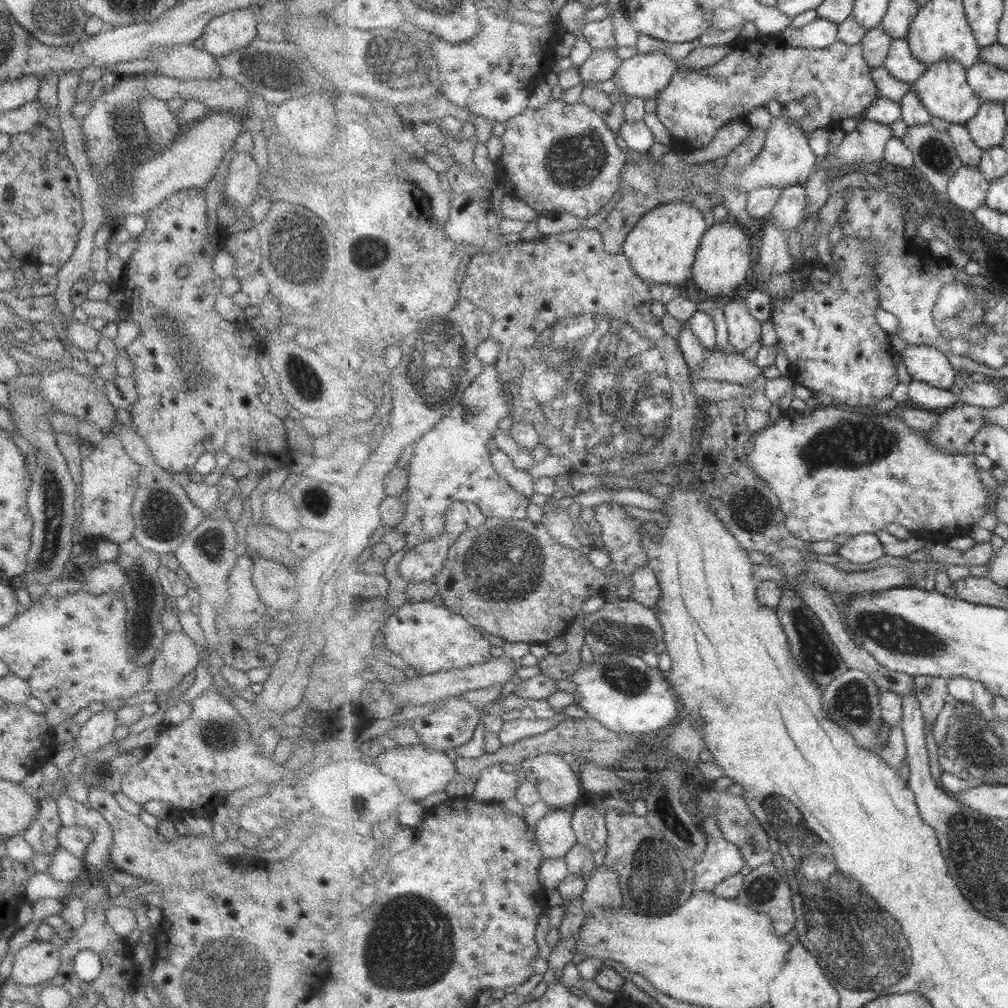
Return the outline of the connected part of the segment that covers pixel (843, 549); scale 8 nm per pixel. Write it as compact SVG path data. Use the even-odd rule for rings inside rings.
M864 533L855 536L850 542L841 546L837 554L842 560L846 559L852 564L860 565L883 558L886 555L883 548L877 536Z

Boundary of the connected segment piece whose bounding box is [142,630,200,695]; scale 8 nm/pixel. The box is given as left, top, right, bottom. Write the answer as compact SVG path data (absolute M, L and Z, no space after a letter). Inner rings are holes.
M182 630L165 631L160 645L161 652L150 665L150 680L142 692L162 695L179 685L177 681L186 684L200 662L199 647Z

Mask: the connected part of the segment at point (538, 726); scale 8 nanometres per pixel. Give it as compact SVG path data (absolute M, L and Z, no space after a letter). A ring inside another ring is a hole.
M514 716L510 720L503 721L499 731L499 739L502 745L511 746L520 740L528 739L529 737L543 734L551 730L554 726L550 719L535 719L528 720Z

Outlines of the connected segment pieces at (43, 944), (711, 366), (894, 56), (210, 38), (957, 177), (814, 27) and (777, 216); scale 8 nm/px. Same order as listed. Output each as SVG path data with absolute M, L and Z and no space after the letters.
M33 940L14 955L9 981L36 989L40 983L49 982L59 967L58 946L49 941Z
M707 350L702 367L692 370L694 380L727 381L751 386L763 369L755 362L747 360L743 353L731 350L726 354L718 350Z
M906 38L894 40L884 66L891 72L893 78L912 86L923 77L928 68L925 62L915 58Z
M250 8L233 9L209 20L204 26L203 50L214 57L246 48L255 38L255 16Z
M963 164L952 176L945 198L965 210L977 210L987 203L990 180L985 177L980 167Z
M818 17L805 28L787 27L781 36L793 47L825 49L838 42L839 25Z
M792 185L783 190L772 219L781 230L795 230L803 222L808 204L805 186Z

